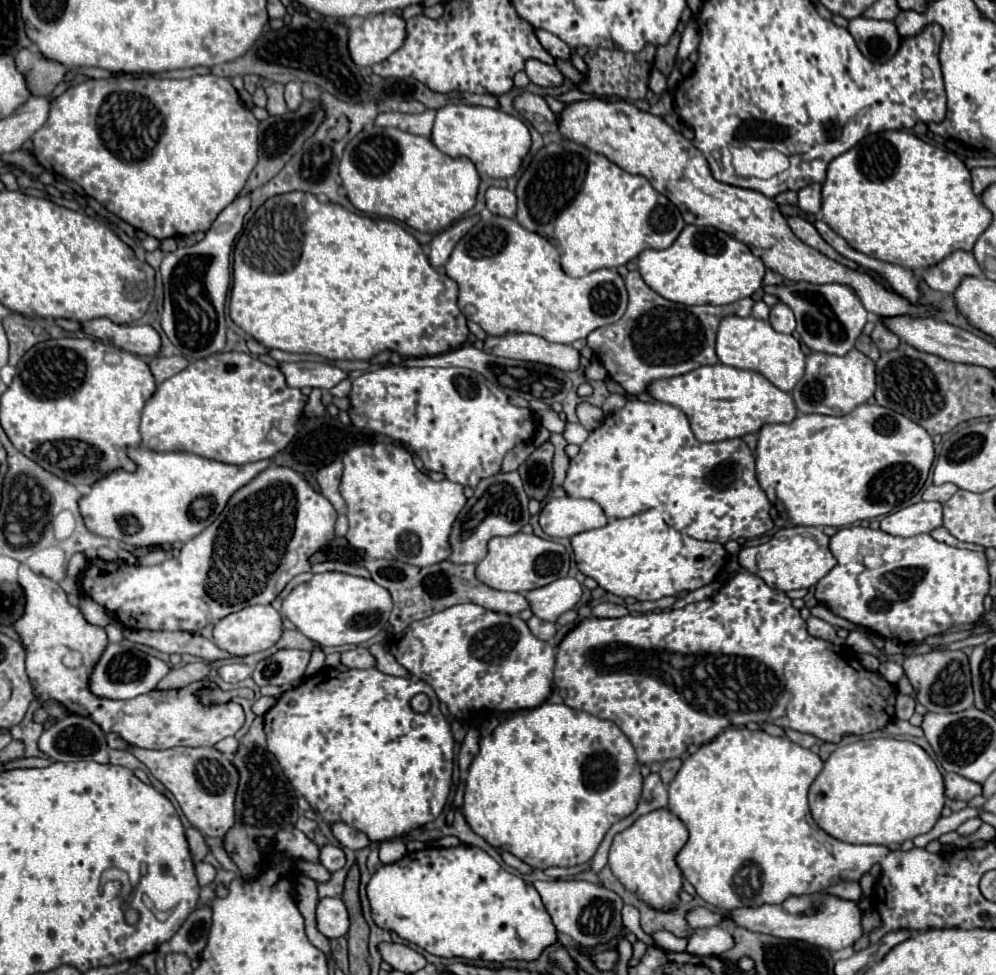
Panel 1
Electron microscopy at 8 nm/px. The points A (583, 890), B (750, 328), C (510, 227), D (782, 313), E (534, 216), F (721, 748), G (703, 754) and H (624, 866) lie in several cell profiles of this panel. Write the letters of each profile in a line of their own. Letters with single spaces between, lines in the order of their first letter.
A
B
C
D
E
F G
H

